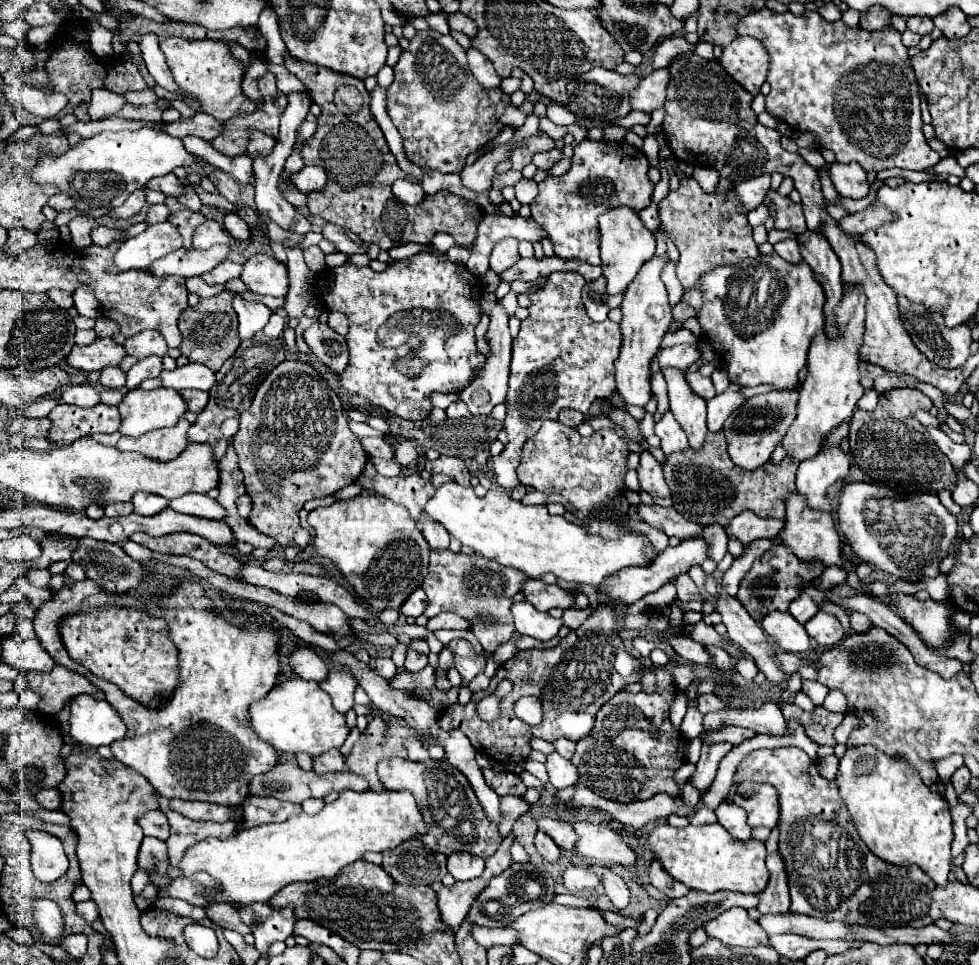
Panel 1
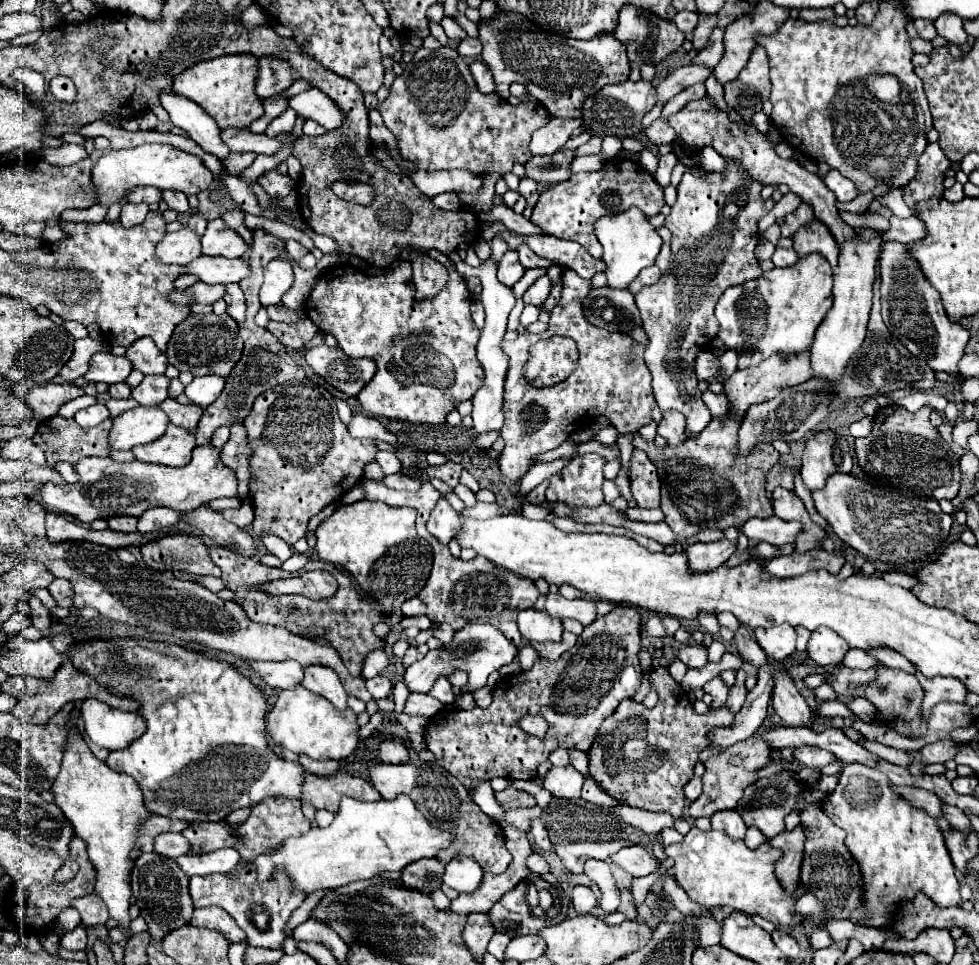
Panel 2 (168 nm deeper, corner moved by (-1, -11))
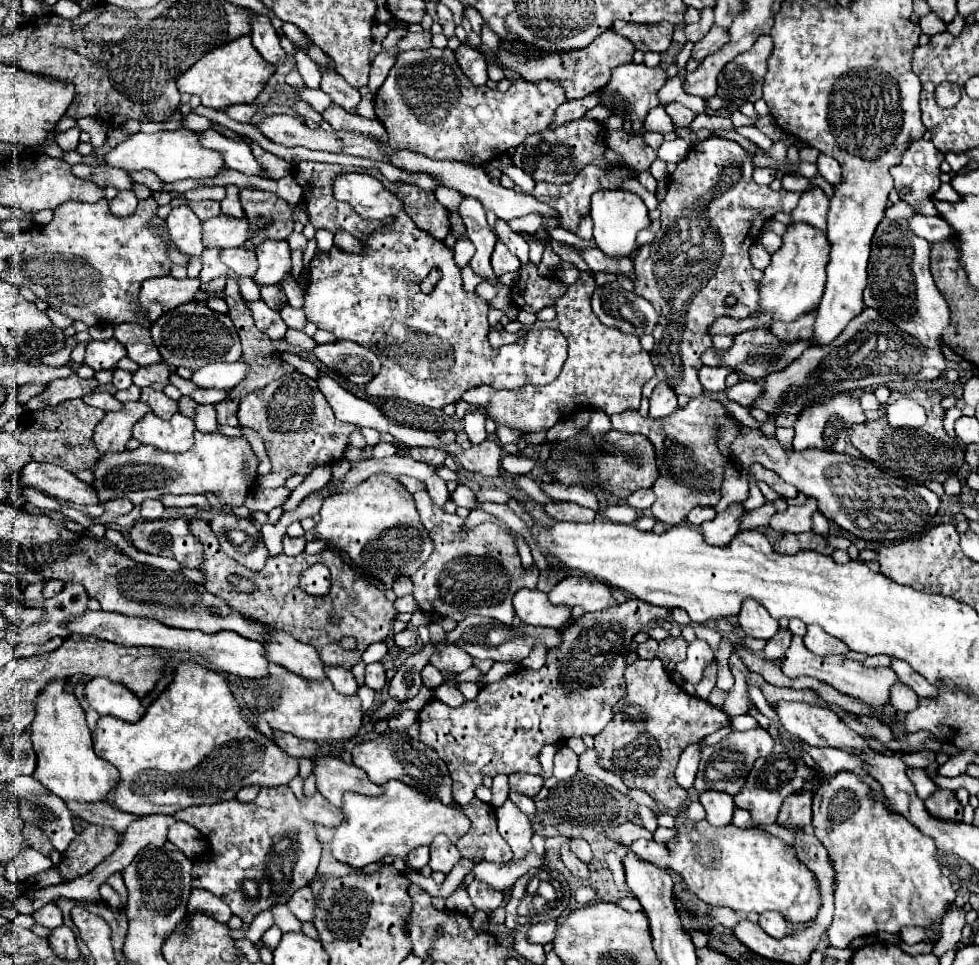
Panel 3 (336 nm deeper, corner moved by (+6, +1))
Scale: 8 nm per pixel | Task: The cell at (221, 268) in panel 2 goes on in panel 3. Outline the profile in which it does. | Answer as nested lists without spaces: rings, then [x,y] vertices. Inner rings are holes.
[[[237,247],[237,249],[223,249],[221,251],[221,261],[237,275],[253,277],[257,271],[257,257],[251,249]]]

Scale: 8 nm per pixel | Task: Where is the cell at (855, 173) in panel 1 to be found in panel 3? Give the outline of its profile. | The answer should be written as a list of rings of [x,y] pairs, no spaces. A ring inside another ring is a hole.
[[[821,153],[817,159],[817,169],[819,169],[819,175],[831,185],[837,185],[841,181],[841,167],[833,157]]]

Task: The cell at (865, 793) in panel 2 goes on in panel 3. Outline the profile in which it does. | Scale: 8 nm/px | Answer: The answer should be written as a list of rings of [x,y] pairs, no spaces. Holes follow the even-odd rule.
[[[841,771],[813,793],[813,827],[835,863],[835,917],[827,929],[831,947],[845,949],[855,937],[875,935],[877,931],[899,933],[905,925],[927,927],[941,919],[955,899],[951,881],[941,873],[935,841],[921,835],[921,831],[903,815],[897,815],[895,811],[889,811],[885,803],[875,801],[871,797],[871,787],[865,787],[855,773]]]

